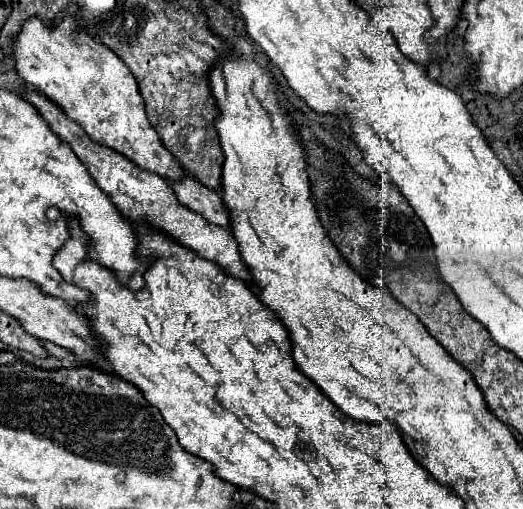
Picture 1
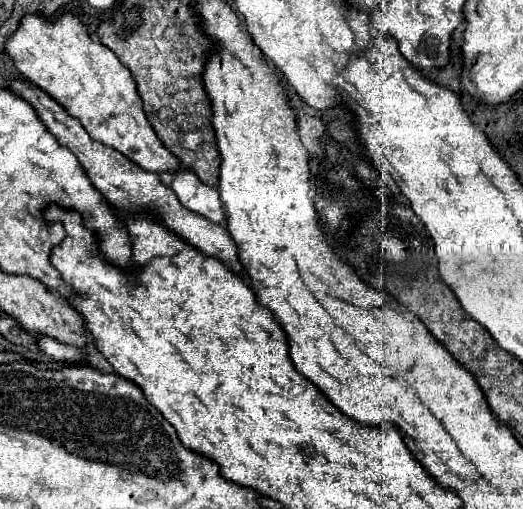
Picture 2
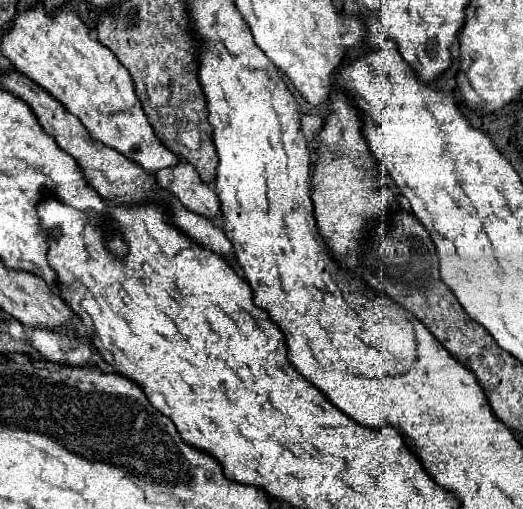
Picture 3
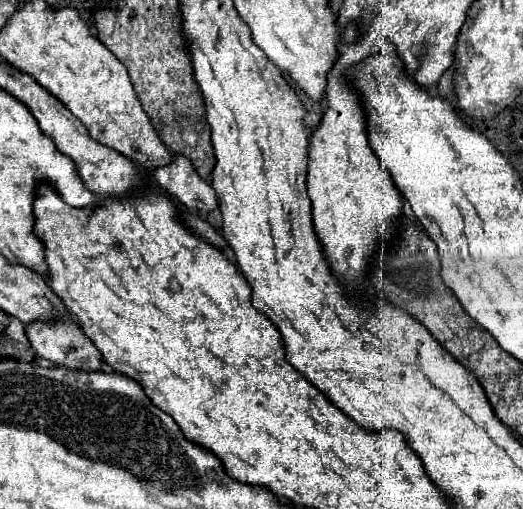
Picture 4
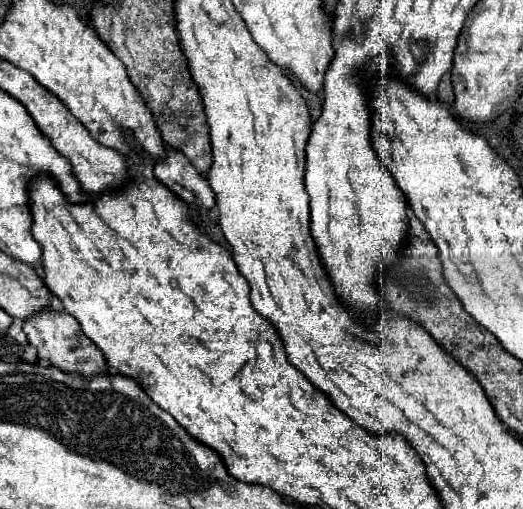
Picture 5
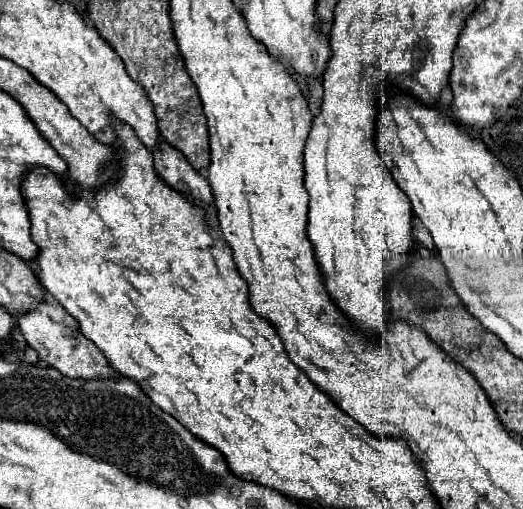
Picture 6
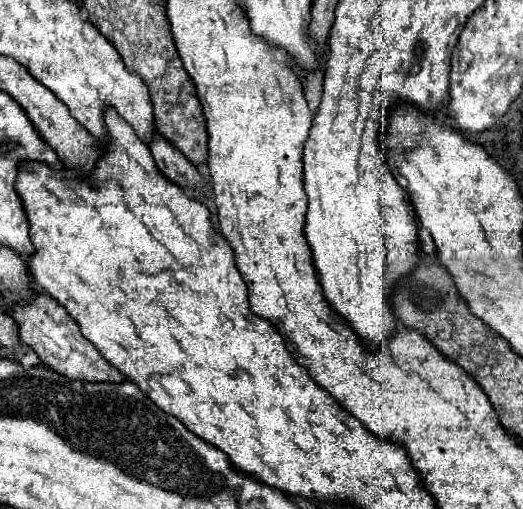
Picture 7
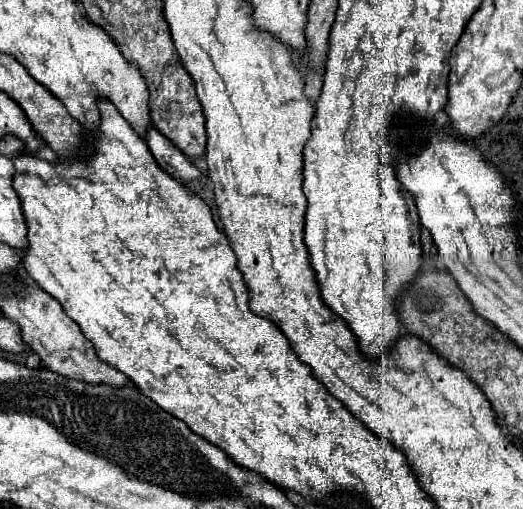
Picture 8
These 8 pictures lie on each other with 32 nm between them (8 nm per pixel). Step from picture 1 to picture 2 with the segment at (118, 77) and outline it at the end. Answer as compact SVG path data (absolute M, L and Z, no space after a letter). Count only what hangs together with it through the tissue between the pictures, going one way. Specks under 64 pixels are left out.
M42 12L26 14L16 32L6 38L4 52L26 80L52 96L70 116L78 118L94 140L118 150L146 172L180 168L180 160L164 148L152 130L130 70L112 50L92 40L86 26L72 12L60 14L56 20L46 18Z

